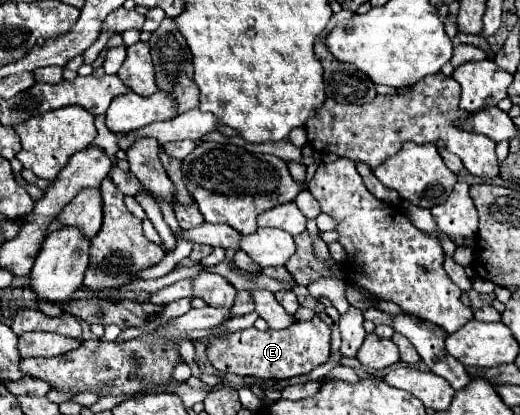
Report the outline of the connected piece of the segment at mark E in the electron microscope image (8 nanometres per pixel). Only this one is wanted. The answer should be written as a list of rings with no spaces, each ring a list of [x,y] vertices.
[[[318,316],[306,322],[292,322],[284,330],[260,332],[252,326],[234,332],[226,338],[212,338],[206,352],[212,366],[218,372],[232,372],[238,376],[260,376],[268,380],[284,380],[300,374],[308,374],[312,368],[328,362],[330,328]]]

